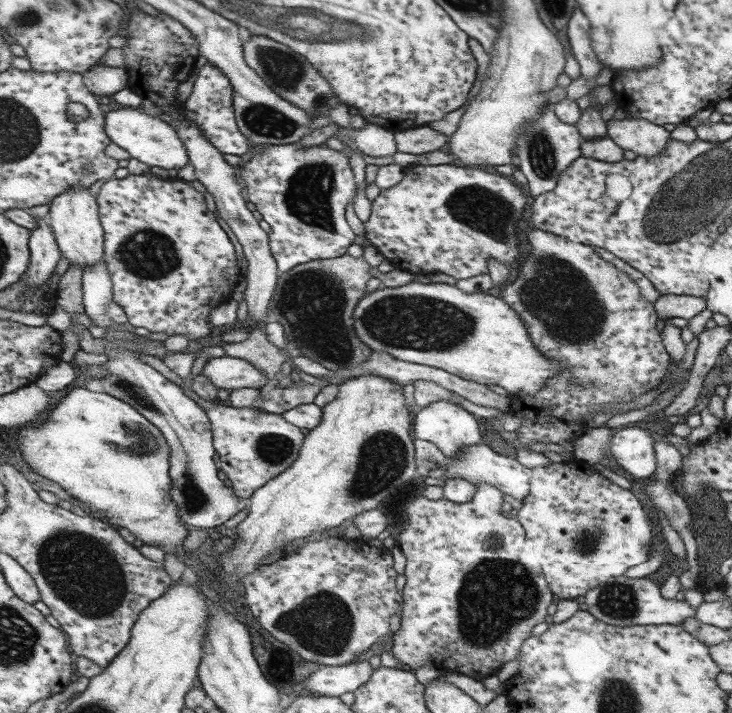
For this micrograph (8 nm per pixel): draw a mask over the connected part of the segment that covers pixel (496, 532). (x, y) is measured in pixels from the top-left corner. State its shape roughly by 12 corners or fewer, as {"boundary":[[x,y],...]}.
{"boundary":[[420,496],[392,654],[476,680],[554,594],[500,514]]}

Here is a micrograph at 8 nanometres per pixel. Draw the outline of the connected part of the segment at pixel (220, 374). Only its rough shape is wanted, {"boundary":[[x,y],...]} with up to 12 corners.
{"boundary":[[228,354],[209,360],[202,373],[218,388],[261,389],[265,374]]}

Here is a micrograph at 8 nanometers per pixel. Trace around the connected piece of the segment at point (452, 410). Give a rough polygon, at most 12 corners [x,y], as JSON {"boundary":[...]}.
{"boundary":[[437,400],[414,415],[416,440],[450,460],[482,438],[476,416]]}

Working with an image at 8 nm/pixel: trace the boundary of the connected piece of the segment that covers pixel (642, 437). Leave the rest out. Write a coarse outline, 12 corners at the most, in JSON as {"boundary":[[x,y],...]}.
{"boundary":[[617,429],[610,453],[635,478],[657,469],[646,429]]}

